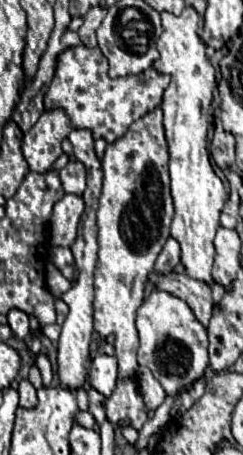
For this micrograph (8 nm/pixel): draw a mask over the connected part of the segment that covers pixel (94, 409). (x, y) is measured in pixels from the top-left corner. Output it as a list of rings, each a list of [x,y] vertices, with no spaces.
[[[90,389],[88,395],[90,395],[90,409],[88,409],[88,411],[94,415],[96,423],[102,425],[102,423],[106,421],[106,415],[104,415],[104,401],[106,401],[106,399],[104,399],[96,389]]]

